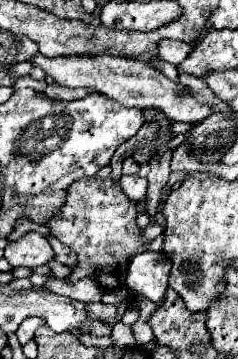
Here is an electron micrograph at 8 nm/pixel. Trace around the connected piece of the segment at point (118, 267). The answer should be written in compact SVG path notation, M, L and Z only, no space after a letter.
M92 176L70 184L62 208L56 210L46 222L52 236L56 236L78 256L78 262L70 268L66 282L76 284L82 278L92 278L106 292L128 290L126 272L130 258L146 252L150 244L150 240L144 236L144 230L136 224L136 214L138 204L122 192L118 180L100 180Z

